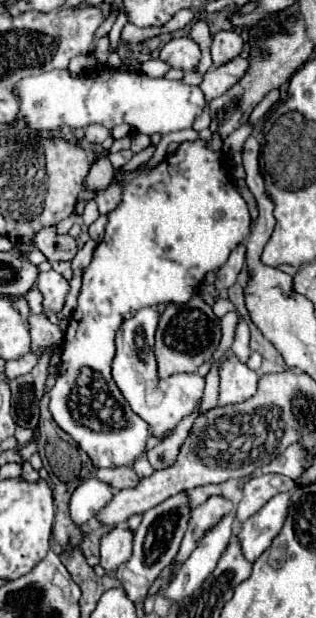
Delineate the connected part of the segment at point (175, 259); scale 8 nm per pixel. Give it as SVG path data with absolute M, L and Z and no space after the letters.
M199 139L183 143L159 167L151 171L141 167L139 171L119 177L119 181L125 183L123 201L113 213L109 213L105 237L97 245L93 261L83 273L79 305L65 331L59 377L49 391L49 411L55 423L79 443L79 447L91 457L95 469L131 465L143 455L149 439L149 425L129 409L111 379L115 335L121 323L131 319L141 307L189 301L189 297L199 291L205 273L217 271L251 231L247 203L225 175L223 153L211 151L209 145Z

